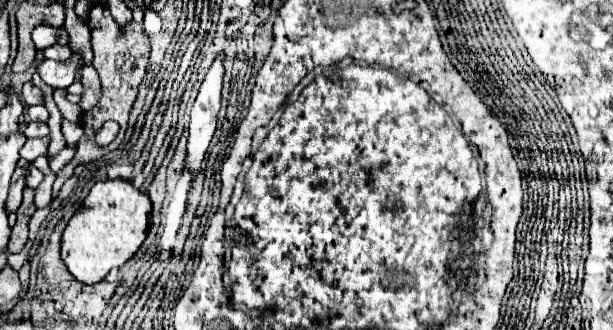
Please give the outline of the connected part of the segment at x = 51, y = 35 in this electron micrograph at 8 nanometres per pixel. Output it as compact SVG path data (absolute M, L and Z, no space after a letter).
M36 26L34 32L32 32L32 40L34 40L34 46L38 50L44 50L44 48L54 46L54 44L66 46L70 42L70 36L68 36L64 26L60 26L60 28L54 28L54 26Z

